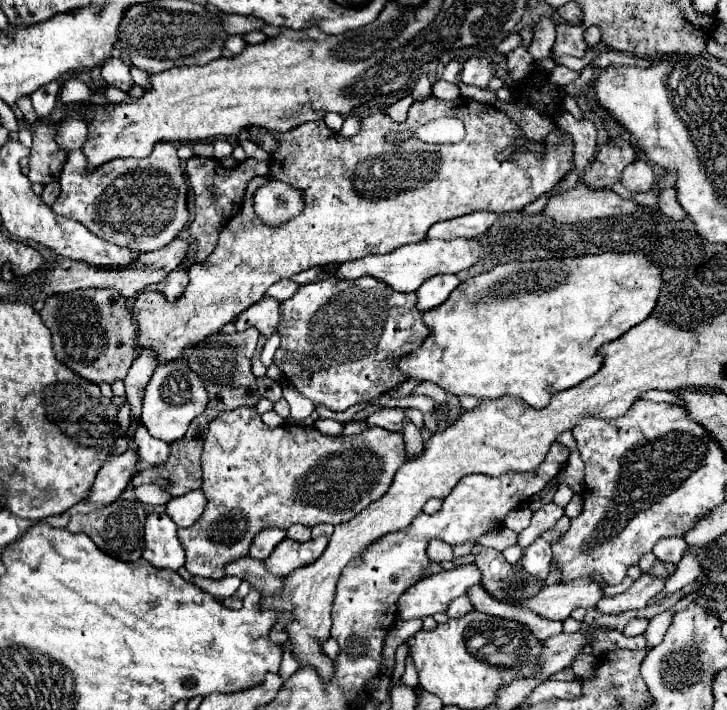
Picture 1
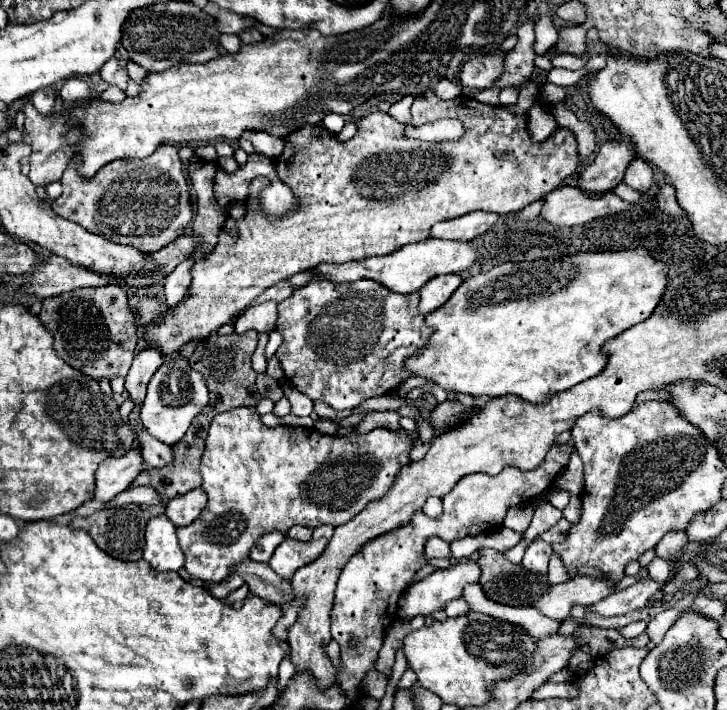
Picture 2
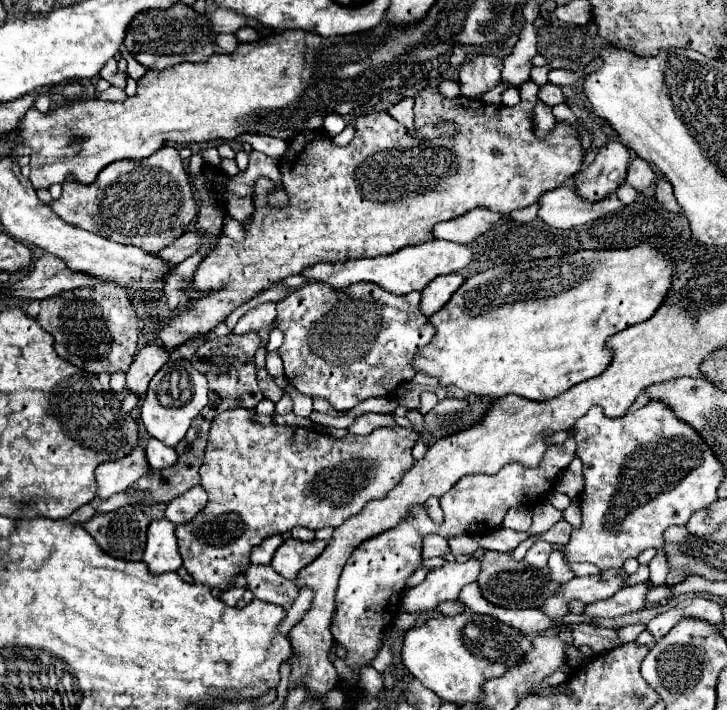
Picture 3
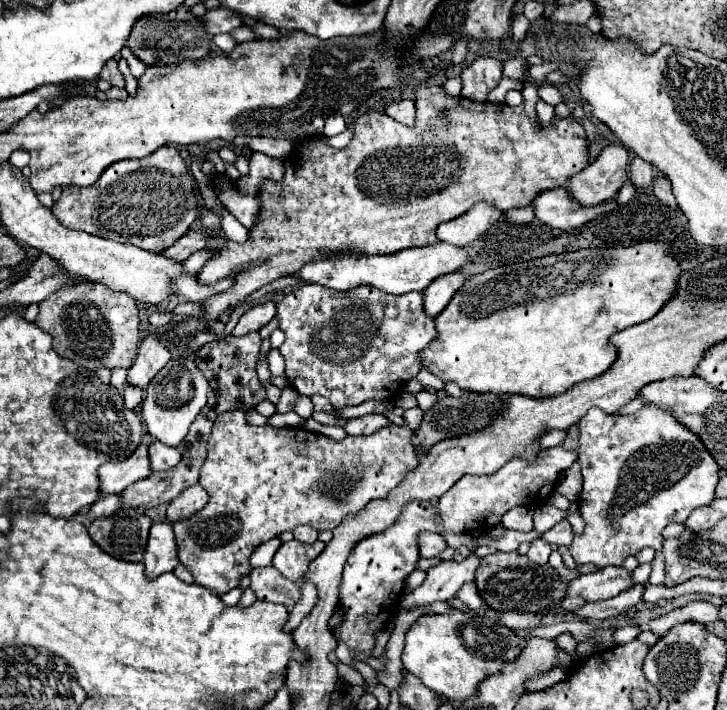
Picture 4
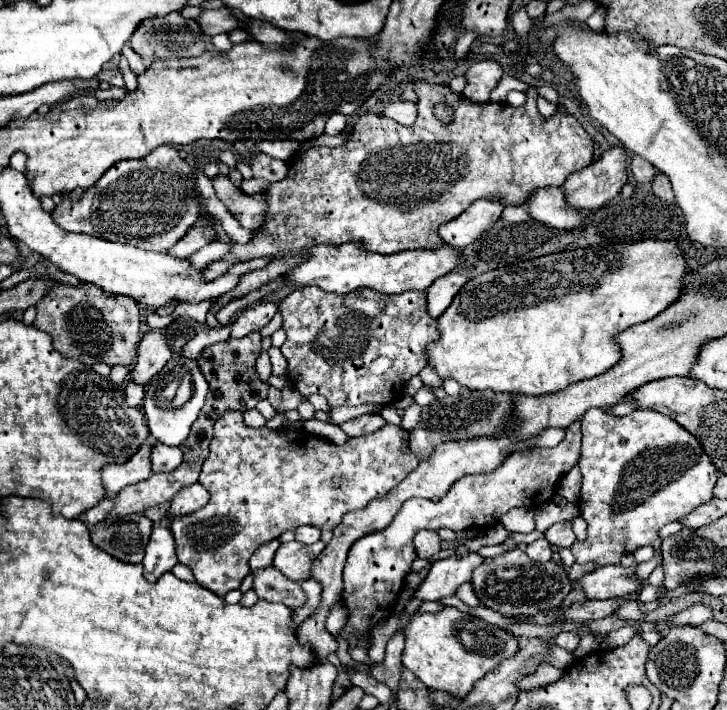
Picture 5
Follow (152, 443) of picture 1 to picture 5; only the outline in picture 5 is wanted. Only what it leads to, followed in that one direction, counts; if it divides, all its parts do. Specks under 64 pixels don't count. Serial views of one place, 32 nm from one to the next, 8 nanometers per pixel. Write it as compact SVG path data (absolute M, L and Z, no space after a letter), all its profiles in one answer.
M160 442L152 446L152 470L154 472L170 472L178 468L180 462L182 462L180 448L170 448Z

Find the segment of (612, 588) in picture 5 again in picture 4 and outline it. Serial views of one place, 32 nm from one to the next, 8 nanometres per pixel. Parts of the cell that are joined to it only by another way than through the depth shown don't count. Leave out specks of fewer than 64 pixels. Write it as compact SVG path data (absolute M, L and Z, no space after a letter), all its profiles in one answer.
M608 566L608 568L598 570L596 574L578 576L572 582L568 582L566 598L582 596L584 602L596 602L596 600L612 598L630 586L632 586L632 580L630 580L630 572L626 568Z

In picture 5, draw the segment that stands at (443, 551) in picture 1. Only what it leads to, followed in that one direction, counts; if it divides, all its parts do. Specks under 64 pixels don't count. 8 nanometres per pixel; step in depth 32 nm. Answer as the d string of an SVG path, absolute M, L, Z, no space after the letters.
M422 530L416 534L416 552L418 558L432 558L442 550L442 538L436 532Z

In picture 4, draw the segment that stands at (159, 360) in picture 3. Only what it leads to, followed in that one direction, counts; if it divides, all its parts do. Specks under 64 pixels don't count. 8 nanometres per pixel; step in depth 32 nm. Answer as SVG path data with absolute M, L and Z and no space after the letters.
M148 336L140 348L134 364L128 368L128 386L146 390L148 382L164 368L164 364L170 360L170 352L164 346L164 342L158 336Z

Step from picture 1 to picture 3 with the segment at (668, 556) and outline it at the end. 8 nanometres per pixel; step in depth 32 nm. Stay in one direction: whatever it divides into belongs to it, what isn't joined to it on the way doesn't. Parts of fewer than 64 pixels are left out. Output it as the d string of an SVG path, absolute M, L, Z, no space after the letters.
M670 526L664 533L664 545L662 552L665 554L665 547L669 543L679 544L685 541L687 536L687 530L685 527Z

